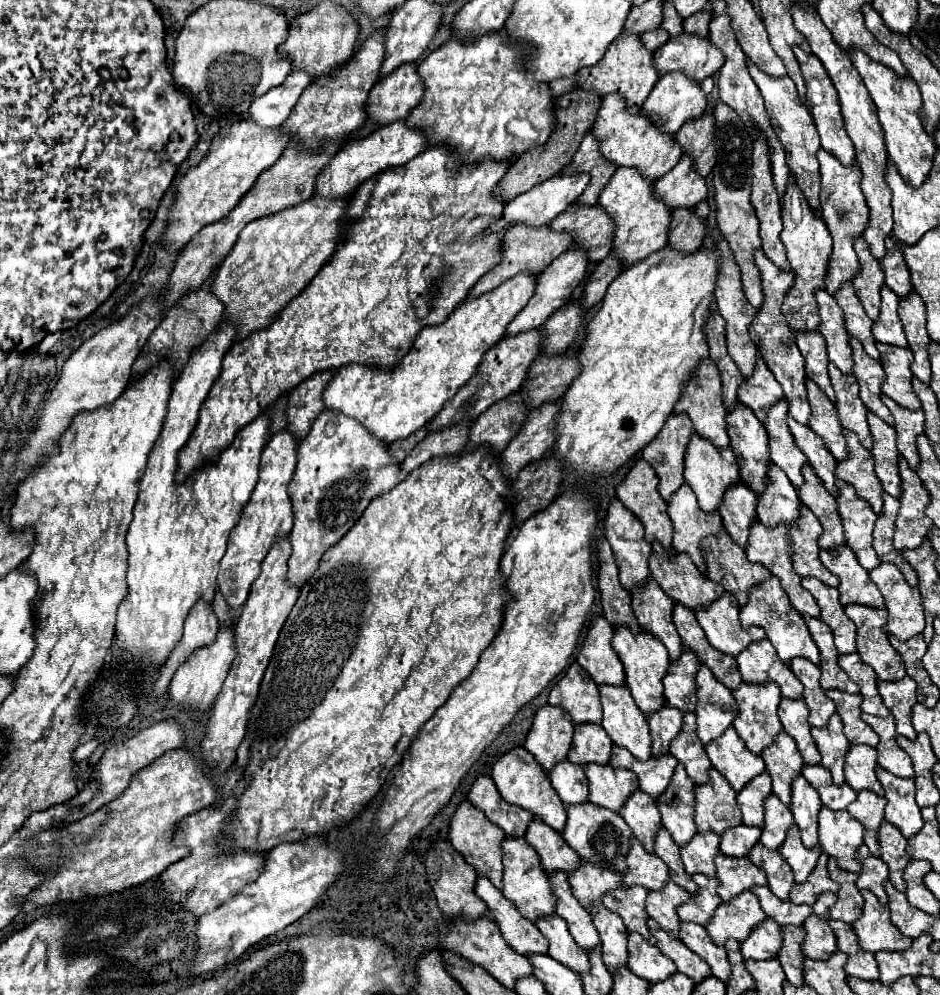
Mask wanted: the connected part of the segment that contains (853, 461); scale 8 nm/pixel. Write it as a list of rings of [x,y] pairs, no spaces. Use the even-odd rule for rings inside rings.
[[[844,430],[844,436],[846,436],[850,456],[848,460],[838,464],[836,476],[850,482],[856,488],[858,496],[870,502],[872,510],[878,514],[882,512],[882,484],[878,484],[878,478],[874,476],[874,458],[866,448],[862,448],[854,432]]]

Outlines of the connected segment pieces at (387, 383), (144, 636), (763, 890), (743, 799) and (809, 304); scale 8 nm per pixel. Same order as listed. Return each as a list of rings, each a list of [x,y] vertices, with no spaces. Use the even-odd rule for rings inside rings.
[[[520,272],[498,288],[462,302],[444,324],[426,328],[394,370],[364,364],[348,364],[340,368],[324,390],[326,408],[356,418],[386,444],[408,438],[418,428],[426,426],[458,388],[462,388],[462,384],[478,374],[482,356],[506,336],[508,324],[534,296],[536,282],[538,274]]]
[[[228,320],[218,324],[214,336],[190,356],[182,376],[172,386],[168,400],[168,416],[160,438],[156,440],[148,466],[140,482],[140,492],[130,524],[128,546],[128,594],[118,608],[116,636],[128,648],[135,663],[138,654],[150,658],[152,664],[164,664],[176,642],[182,638],[182,624],[198,598],[212,602],[216,592],[216,574],[226,552],[230,530],[236,526],[242,506],[248,502],[260,468],[260,454],[270,438],[270,416],[262,414],[246,424],[234,442],[212,462],[196,468],[188,480],[176,482],[178,452],[188,442],[198,422],[200,406],[206,400],[212,382],[220,376],[222,358],[234,344],[236,326]]]
[[[756,886],[752,888],[752,892],[758,896],[762,910],[766,912],[768,918],[776,920],[780,926],[786,924],[794,924],[794,926],[802,926],[806,922],[808,916],[812,916],[812,906],[796,906],[792,902],[782,902],[778,900],[778,896],[774,896],[770,892],[770,888],[766,886]]]
[[[764,770],[754,780],[750,780],[740,792],[738,792],[738,806],[742,810],[742,822],[750,826],[762,828],[762,816],[764,816],[764,800],[772,794],[770,774]]]
[[[790,176],[790,184],[786,188],[784,204],[782,204],[782,242],[786,246],[786,254],[790,260],[790,266],[794,270],[796,282],[794,288],[786,294],[786,300],[782,304],[782,314],[788,322],[788,326],[794,332],[816,332],[818,330],[818,304],[814,300],[814,292],[822,290],[826,286],[826,272],[828,272],[828,262],[830,262],[830,248],[832,248],[832,238],[830,232],[826,230],[826,224],[822,218],[816,218],[810,206],[806,204],[802,192],[796,188],[794,178]]]

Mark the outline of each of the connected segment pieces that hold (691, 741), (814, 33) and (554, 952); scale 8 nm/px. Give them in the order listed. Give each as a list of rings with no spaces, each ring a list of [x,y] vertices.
[[[684,714],[684,728],[682,732],[672,740],[670,744],[670,754],[682,762],[686,766],[688,776],[696,782],[696,784],[706,784],[708,780],[708,772],[710,772],[710,760],[704,752],[704,746],[698,740],[698,724],[696,724],[696,716],[694,714]]]
[[[794,4],[792,6],[792,16],[794,16],[794,24],[796,28],[806,36],[808,44],[812,46],[812,52],[822,60],[824,68],[828,70],[838,96],[840,96],[840,106],[842,106],[842,116],[844,116],[844,124],[846,124],[846,132],[850,136],[850,140],[854,142],[856,148],[856,162],[862,170],[862,192],[866,196],[866,204],[870,208],[870,222],[864,230],[864,240],[870,244],[870,252],[876,260],[882,260],[882,256],[886,256],[886,248],[884,248],[884,240],[892,230],[892,208],[890,208],[890,198],[892,192],[884,180],[884,172],[888,166],[888,152],[886,152],[886,142],[882,136],[882,126],[878,124],[878,116],[876,116],[876,108],[874,102],[870,100],[870,94],[866,92],[866,86],[862,84],[862,78],[858,76],[858,72],[854,72],[854,64],[850,60],[850,56],[832,40],[830,30],[822,24],[820,16],[816,14],[814,8],[810,6],[800,6]]]
[[[548,916],[546,920],[538,920],[536,926],[548,938],[548,942],[550,942],[548,954],[554,960],[572,968],[578,974],[590,970],[590,960],[588,960],[586,950],[578,948],[578,944],[574,942],[574,938],[570,936],[570,932],[566,928],[566,922],[560,916]]]

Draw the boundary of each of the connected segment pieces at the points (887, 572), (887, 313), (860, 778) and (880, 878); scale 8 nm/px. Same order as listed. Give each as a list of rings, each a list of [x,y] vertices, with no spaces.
[[[880,564],[870,570],[870,580],[878,586],[886,602],[888,622],[884,630],[902,642],[918,636],[924,630],[924,612],[918,588],[908,586],[894,564]]]
[[[882,288],[882,310],[874,322],[874,338],[882,344],[896,344],[898,348],[908,348],[902,320],[898,320],[898,296],[890,288]]]
[[[850,746],[846,754],[846,782],[854,792],[870,790],[876,792],[878,796],[884,796],[880,780],[876,778],[876,766],[878,766],[878,756],[874,748],[870,746]]]
[[[860,846],[858,858],[862,862],[862,872],[860,872],[856,886],[860,890],[866,888],[866,890],[874,892],[882,904],[888,904],[888,896],[886,896],[886,890],[884,890],[884,884],[888,880],[888,868],[880,858],[874,858],[870,852],[864,858],[864,852],[866,852],[866,846]]]

